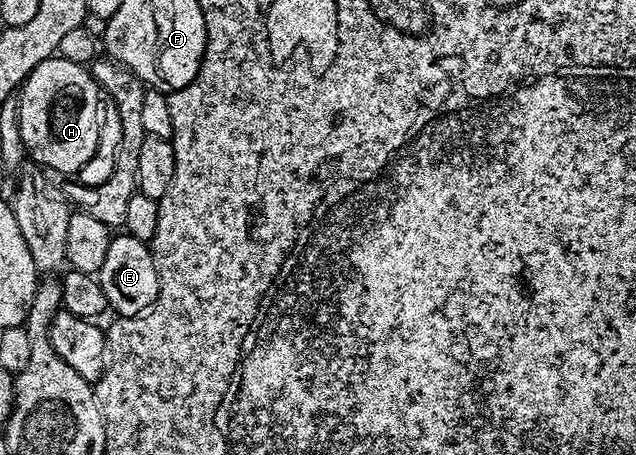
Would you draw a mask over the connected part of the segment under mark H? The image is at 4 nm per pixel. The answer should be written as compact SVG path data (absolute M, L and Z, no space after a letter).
M53 57L42 61L42 65L38 65L30 72L18 91L21 137L27 154L31 156L31 158L36 158L37 160L35 160L35 162L39 164L41 168L47 169L46 167L49 167L50 170L57 171L60 175L72 175L75 171L82 170L83 167L95 157L96 146L100 143L100 99L102 100L100 84L92 78L92 72L87 66L80 66L73 61L68 61L61 57Z

